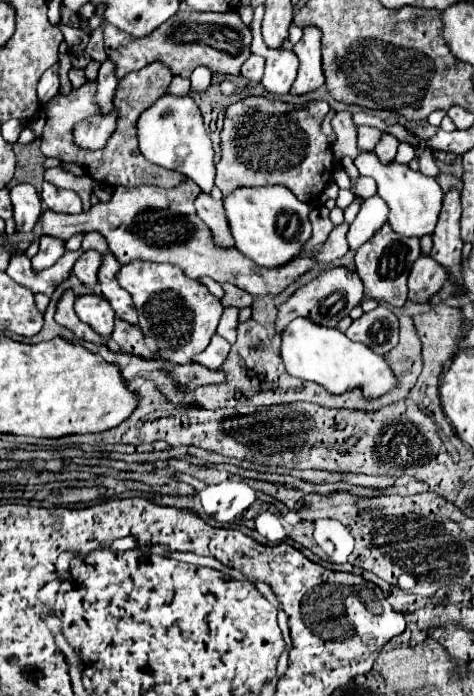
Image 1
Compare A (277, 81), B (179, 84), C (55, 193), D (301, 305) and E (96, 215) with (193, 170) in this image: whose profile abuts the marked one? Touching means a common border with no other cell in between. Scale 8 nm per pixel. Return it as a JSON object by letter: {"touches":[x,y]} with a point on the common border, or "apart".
{"A":"apart","B":{"touches":[176,96]},"C":"apart","D":"apart","E":{"touches":[194,182]}}

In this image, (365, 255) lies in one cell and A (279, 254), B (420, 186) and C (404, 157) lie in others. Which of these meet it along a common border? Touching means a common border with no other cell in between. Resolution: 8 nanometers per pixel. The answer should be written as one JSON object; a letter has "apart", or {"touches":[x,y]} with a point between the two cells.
{"A":"apart","B":{"touches":[399,234]},"C":"apart"}

